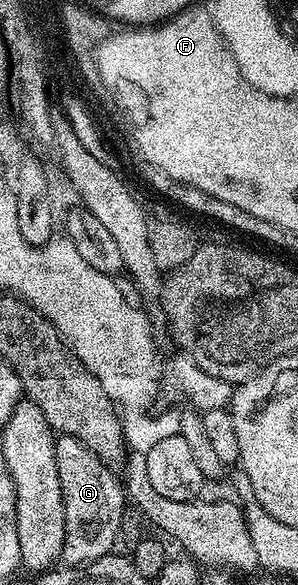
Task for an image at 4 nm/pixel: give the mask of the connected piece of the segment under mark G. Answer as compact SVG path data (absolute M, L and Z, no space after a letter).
M60 435L56 440L58 481L62 481L62 501L66 513L63 562L68 565L89 563L113 554L120 526L124 523L125 484L121 476L103 463L78 437Z

